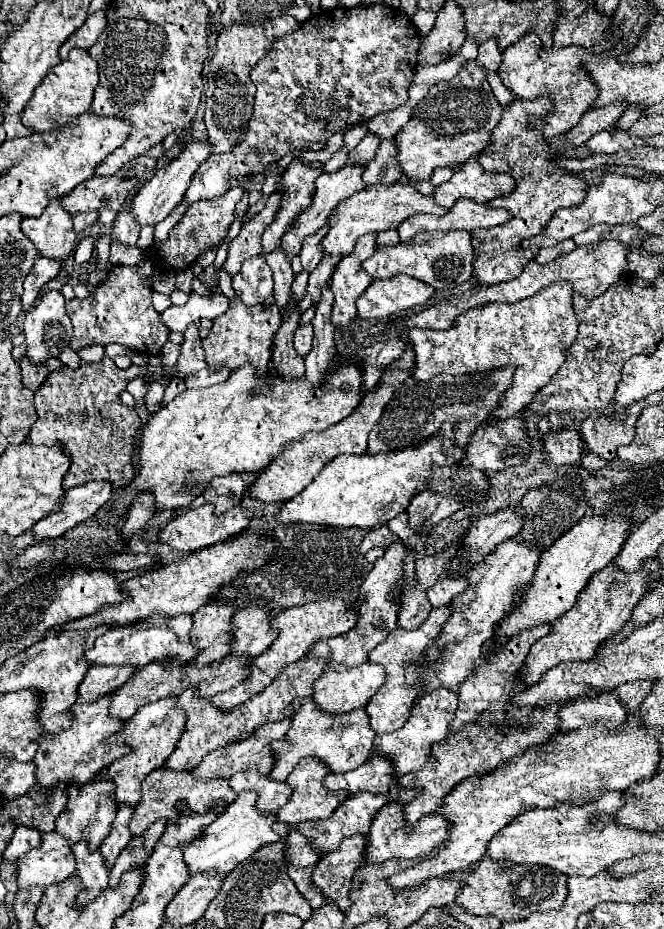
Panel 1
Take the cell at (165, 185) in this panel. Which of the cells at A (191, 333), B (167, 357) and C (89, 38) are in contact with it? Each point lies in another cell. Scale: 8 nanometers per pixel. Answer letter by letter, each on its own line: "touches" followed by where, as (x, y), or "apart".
A: apart
B: apart
C: apart

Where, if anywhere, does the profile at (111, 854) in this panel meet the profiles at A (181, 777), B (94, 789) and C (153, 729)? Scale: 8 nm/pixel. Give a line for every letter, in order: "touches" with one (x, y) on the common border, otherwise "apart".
A: touches (129, 823)
B: touches (110, 827)
C: touches (126, 804)

